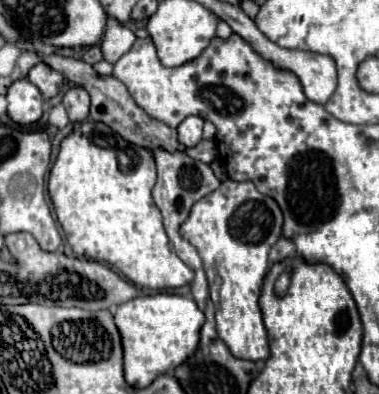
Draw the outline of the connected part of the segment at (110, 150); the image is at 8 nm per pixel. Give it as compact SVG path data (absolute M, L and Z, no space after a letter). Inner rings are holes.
M95 122L95 142L83 132L73 130L63 142L57 160L49 174L49 196L55 206L57 220L65 232L67 244L77 256L111 264L125 278L141 288L169 290L185 286L193 280L193 270L175 254L171 242L163 230L161 212L155 208L151 198L151 188L157 180L155 160L147 148L127 144L109 126Z

